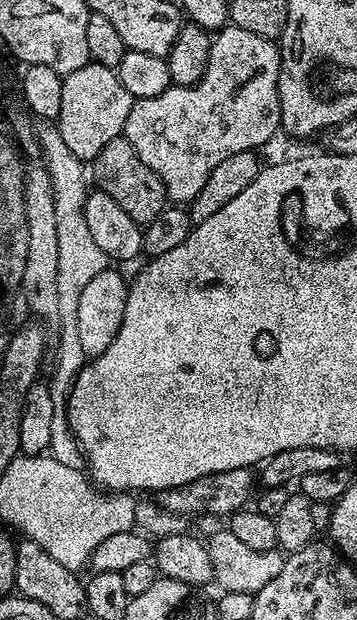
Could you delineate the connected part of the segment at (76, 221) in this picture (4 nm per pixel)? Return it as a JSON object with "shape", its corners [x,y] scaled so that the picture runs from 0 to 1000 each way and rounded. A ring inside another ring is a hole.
{"shape":[[[143,203],[143,206],[126,206],[118,210],[112,208],[106,223],[104,223],[112,240],[115,240],[115,252],[118,256],[129,261],[129,266],[134,269],[134,274],[140,277],[140,289],[148,290],[148,335],[157,337],[157,373],[160,373],[160,403],[162,403],[162,445],[160,445],[160,477],[162,477],[162,527],[171,529],[165,535],[165,548],[160,552],[160,561],[154,565],[154,587],[148,590],[148,603],[143,610],[137,608],[134,623],[140,626],[140,639],[146,640],[148,647],[148,679],[146,679],[146,702],[140,705],[140,723],[137,723],[137,732],[154,740],[176,745],[190,745],[202,748],[227,748],[241,744],[241,732],[232,727],[232,721],[224,718],[218,706],[213,705],[202,689],[199,681],[193,677],[190,671],[190,652],[193,652],[193,642],[202,635],[202,626],[204,619],[213,616],[213,608],[224,603],[224,600],[232,597],[235,590],[244,587],[244,573],[235,568],[235,561],[230,560],[227,547],[218,545],[218,485],[227,484],[230,469],[238,466],[241,460],[252,456],[255,452],[261,452],[263,445],[272,445],[275,439],[283,439],[294,434],[303,434],[305,429],[305,418],[294,413],[294,406],[283,405],[283,400],[275,398],[269,392],[263,392],[263,382],[258,376],[249,373],[249,366],[241,365],[241,353],[238,353],[238,323],[244,321],[246,311],[249,311],[249,290],[244,285],[244,290],[238,287],[238,274],[241,269],[235,268],[235,263],[224,260],[221,255],[207,252],[204,245],[193,244],[193,239],[182,234],[182,226],[171,224],[171,216],[165,210],[157,205]]]}

